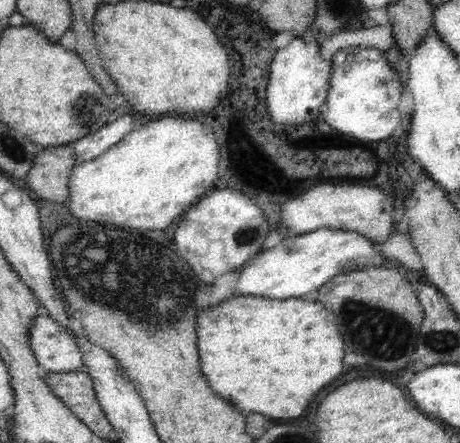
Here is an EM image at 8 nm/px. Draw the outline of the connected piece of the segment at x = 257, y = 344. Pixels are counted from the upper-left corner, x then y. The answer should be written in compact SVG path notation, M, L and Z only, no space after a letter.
M231 295L212 306L214 308L198 314L200 362L212 390L238 410L282 420L298 418L308 410L316 394L344 372L344 340L334 324L334 316L312 296L278 300L265 296Z

